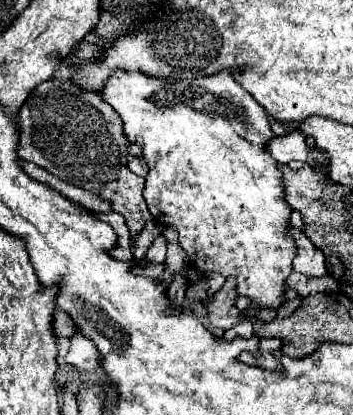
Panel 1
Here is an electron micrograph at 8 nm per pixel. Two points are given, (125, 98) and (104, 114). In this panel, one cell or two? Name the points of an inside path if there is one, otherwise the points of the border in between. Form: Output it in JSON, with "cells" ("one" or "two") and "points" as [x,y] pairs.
{"cells":"two","points":[[100,94],[119,114],[123,122],[126,138],[130,142]]}

